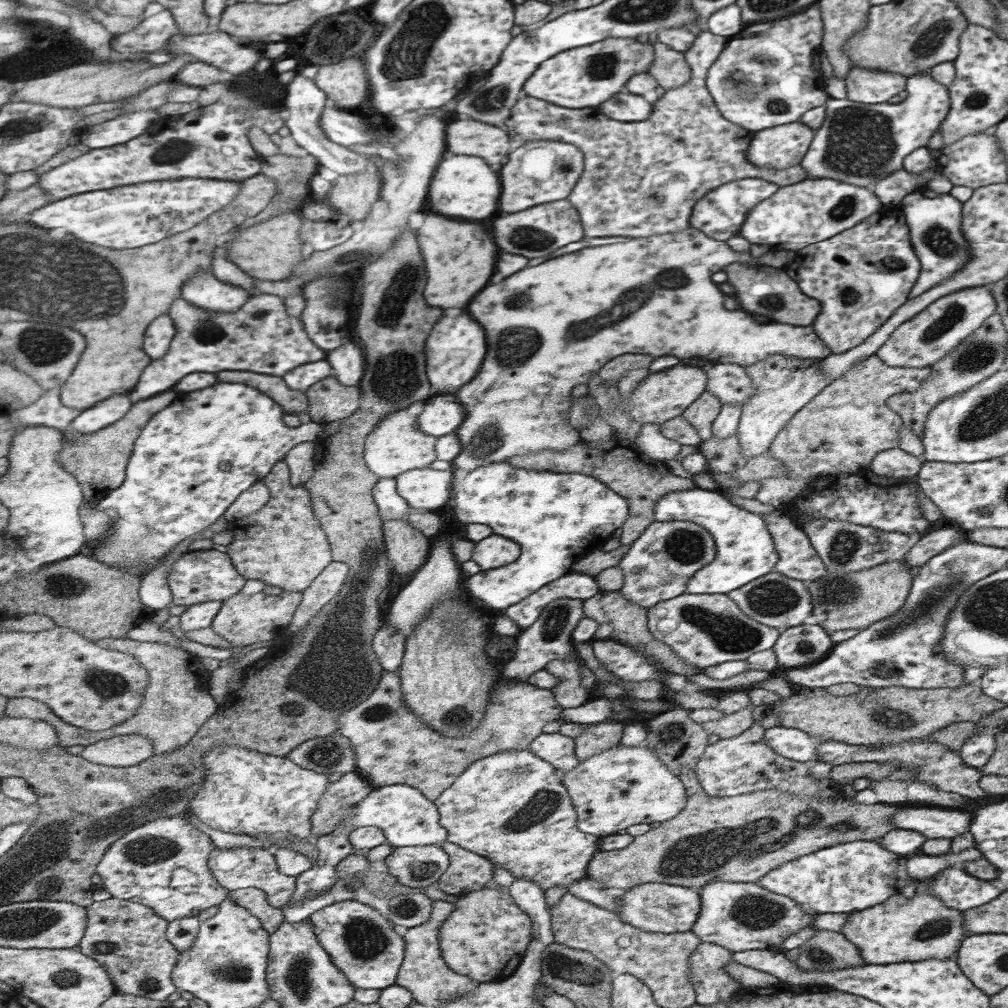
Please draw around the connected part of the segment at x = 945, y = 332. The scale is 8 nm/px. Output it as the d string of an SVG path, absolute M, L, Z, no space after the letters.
M987 285L956 290L937 298L927 308L900 325L874 355L881 363L898 368L930 368L976 332L996 310L996 301Z

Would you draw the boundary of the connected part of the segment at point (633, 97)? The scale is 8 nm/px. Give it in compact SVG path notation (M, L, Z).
M624 90L597 109L619 125L629 125L631 122L644 121L652 113L652 104L641 95Z

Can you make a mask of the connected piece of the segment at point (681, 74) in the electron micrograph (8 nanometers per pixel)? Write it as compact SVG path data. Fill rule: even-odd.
M651 38L651 41L653 62L647 74L650 74L665 91L684 85L691 76L691 68L688 66L685 54L674 51L657 39Z

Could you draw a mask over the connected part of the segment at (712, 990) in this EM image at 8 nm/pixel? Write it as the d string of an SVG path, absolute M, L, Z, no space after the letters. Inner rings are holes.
M700 943L688 958L690 981L695 987L695 1003L711 1005L724 1001L741 984L725 971L733 953L715 944Z

